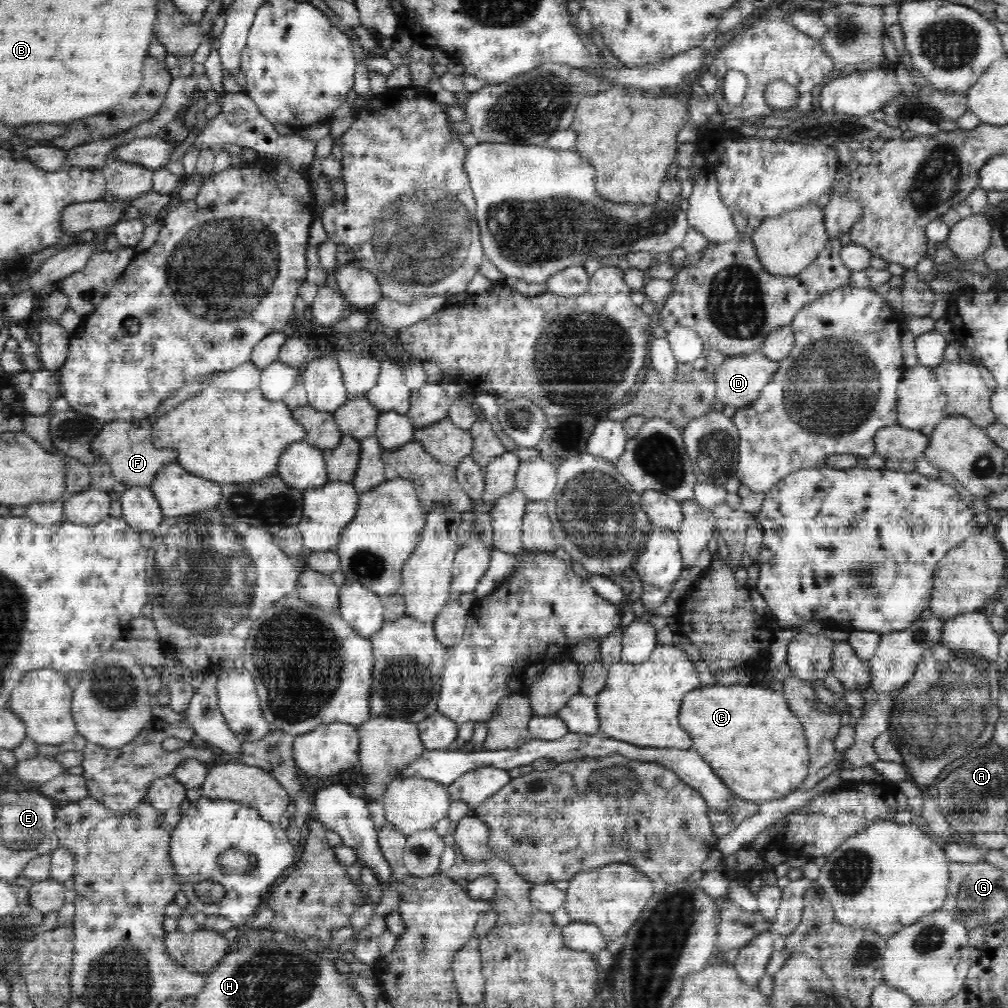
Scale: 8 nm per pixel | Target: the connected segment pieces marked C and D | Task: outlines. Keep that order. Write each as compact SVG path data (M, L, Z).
M717 683L696 688L684 695L680 708L680 726L684 726L684 730L690 734L690 738L694 740L694 748L714 768L716 776L726 782L735 796L746 801L762 803L784 798L799 788L812 771L804 727L798 716L790 712L783 693L768 686L738 683L723 686Z
M760 350L736 357L726 357L724 363L716 368L716 397L720 403L744 409L761 396L764 388L775 378L779 362L766 358Z

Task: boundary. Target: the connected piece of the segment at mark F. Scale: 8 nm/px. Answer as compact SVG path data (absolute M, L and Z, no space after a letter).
M148 419L138 422L108 422L92 440L90 450L104 456L104 460L112 466L111 472L120 482L124 482L124 487L149 486L164 466L177 460L176 450L160 449L153 445L152 432L153 425Z

